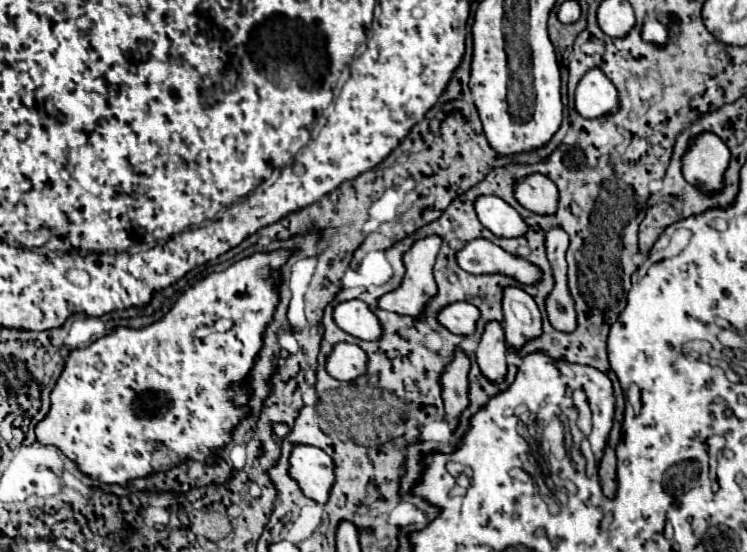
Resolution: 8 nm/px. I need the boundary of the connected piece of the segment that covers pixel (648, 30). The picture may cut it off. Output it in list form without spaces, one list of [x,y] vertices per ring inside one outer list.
[[[646,21],[642,27],[642,37],[644,37],[644,41],[662,45],[668,37],[668,31],[666,31],[666,27],[662,27],[660,21]]]

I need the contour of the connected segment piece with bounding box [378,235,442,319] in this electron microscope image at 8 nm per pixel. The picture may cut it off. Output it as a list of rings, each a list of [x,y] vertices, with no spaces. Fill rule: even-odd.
[[[436,235],[426,237],[422,241],[416,241],[412,245],[412,249],[404,255],[404,265],[406,265],[404,281],[396,291],[390,291],[390,293],[380,297],[380,303],[378,303],[380,309],[400,313],[400,315],[410,315],[412,319],[420,319],[424,315],[424,311],[428,307],[428,301],[432,297],[436,297],[436,293],[438,293],[438,285],[436,285],[436,279],[432,275],[432,267],[434,267],[434,259],[440,251],[440,245],[442,245],[442,239],[436,237]]]

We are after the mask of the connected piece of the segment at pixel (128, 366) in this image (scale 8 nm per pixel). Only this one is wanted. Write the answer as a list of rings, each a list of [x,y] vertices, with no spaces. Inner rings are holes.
[[[276,249],[244,257],[186,289],[156,323],[140,329],[114,327],[112,333],[100,337],[90,347],[70,351],[58,383],[50,393],[50,411],[36,423],[36,441],[58,447],[76,463],[80,473],[100,483],[122,487],[128,481],[168,471],[186,459],[216,463],[222,447],[230,443],[232,429],[250,415],[246,407],[252,393],[248,387],[250,371],[262,349],[264,331],[280,303],[280,269],[292,253],[292,249]],[[148,391],[160,393],[164,403],[160,403],[154,417],[140,417],[136,397],[146,401]]]

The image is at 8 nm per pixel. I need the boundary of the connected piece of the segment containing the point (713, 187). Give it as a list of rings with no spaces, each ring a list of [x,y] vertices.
[[[712,133],[698,135],[682,159],[682,173],[690,185],[702,193],[718,193],[722,189],[722,173],[730,163],[730,149]]]

